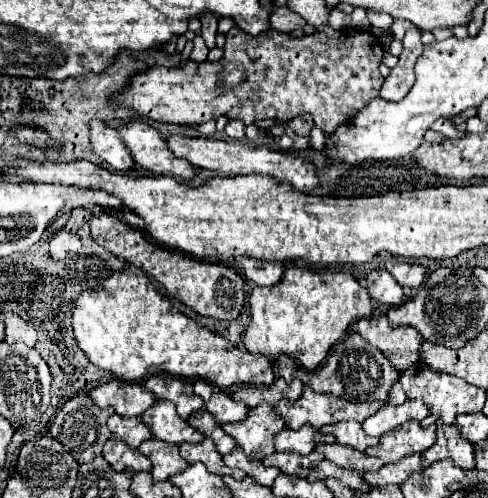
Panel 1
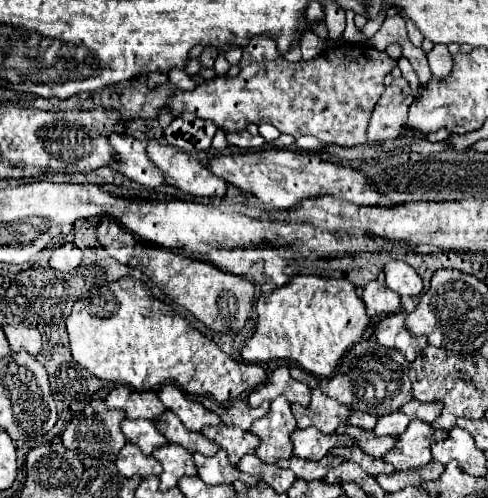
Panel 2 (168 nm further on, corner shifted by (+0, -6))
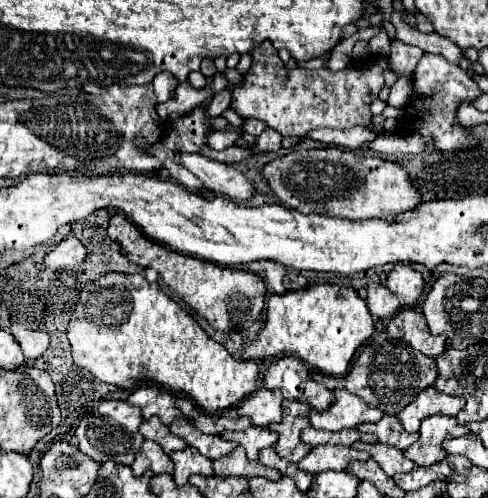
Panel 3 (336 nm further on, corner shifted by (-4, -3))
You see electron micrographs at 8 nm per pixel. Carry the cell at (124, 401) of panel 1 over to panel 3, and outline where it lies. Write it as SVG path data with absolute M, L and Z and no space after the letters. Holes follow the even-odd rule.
M139 387L129 395L127 401L141 409L143 419L157 415L165 425L171 425L171 421L181 415L181 411L173 403L173 395L167 389Z

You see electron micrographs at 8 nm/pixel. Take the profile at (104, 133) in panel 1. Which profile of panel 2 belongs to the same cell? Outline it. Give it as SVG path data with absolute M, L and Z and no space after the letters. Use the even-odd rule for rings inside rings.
M115 134L111 136L111 146L119 154L117 168L123 176L147 186L147 188L159 188L165 184L163 172L151 162L145 150L145 142L133 138L129 134Z

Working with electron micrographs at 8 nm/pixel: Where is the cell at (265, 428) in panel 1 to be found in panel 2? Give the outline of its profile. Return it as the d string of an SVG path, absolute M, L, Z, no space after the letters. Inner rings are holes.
M279 396L277 400L271 402L269 414L259 418L251 426L251 432L261 438L261 444L255 454L267 464L275 464L281 458L291 458L293 444L289 436L295 428L297 422L291 414L291 404L285 396Z

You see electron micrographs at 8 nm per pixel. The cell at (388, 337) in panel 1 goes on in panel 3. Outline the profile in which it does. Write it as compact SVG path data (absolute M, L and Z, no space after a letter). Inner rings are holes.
M415 309L399 311L389 321L387 335L409 343L413 349L417 349L429 357L437 357L445 351L445 337L443 335L431 335L431 331L427 329L425 317L421 313L417 313Z

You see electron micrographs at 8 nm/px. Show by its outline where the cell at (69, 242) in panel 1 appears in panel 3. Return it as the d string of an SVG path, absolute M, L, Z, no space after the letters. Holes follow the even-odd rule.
M69 235L63 241L59 241L47 255L45 265L51 269L65 269L65 267L77 267L85 261L85 245Z

